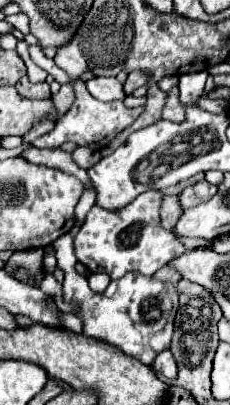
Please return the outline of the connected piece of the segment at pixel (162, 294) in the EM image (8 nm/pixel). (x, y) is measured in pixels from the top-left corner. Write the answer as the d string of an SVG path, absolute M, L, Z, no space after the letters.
M70 234L60 236L52 246L56 250L58 268L64 272L64 282L62 282L64 300L80 304L78 316L84 322L84 336L116 346L126 356L138 358L146 366L152 364L156 354L170 348L172 330L174 330L172 310L178 298L178 290L174 284L160 282L156 278L148 278L136 272L128 272L120 280L112 280L106 292L96 294L96 292L90 292L86 278L82 278L82 274L74 270L76 256L74 256L74 246L72 246L72 236Z

